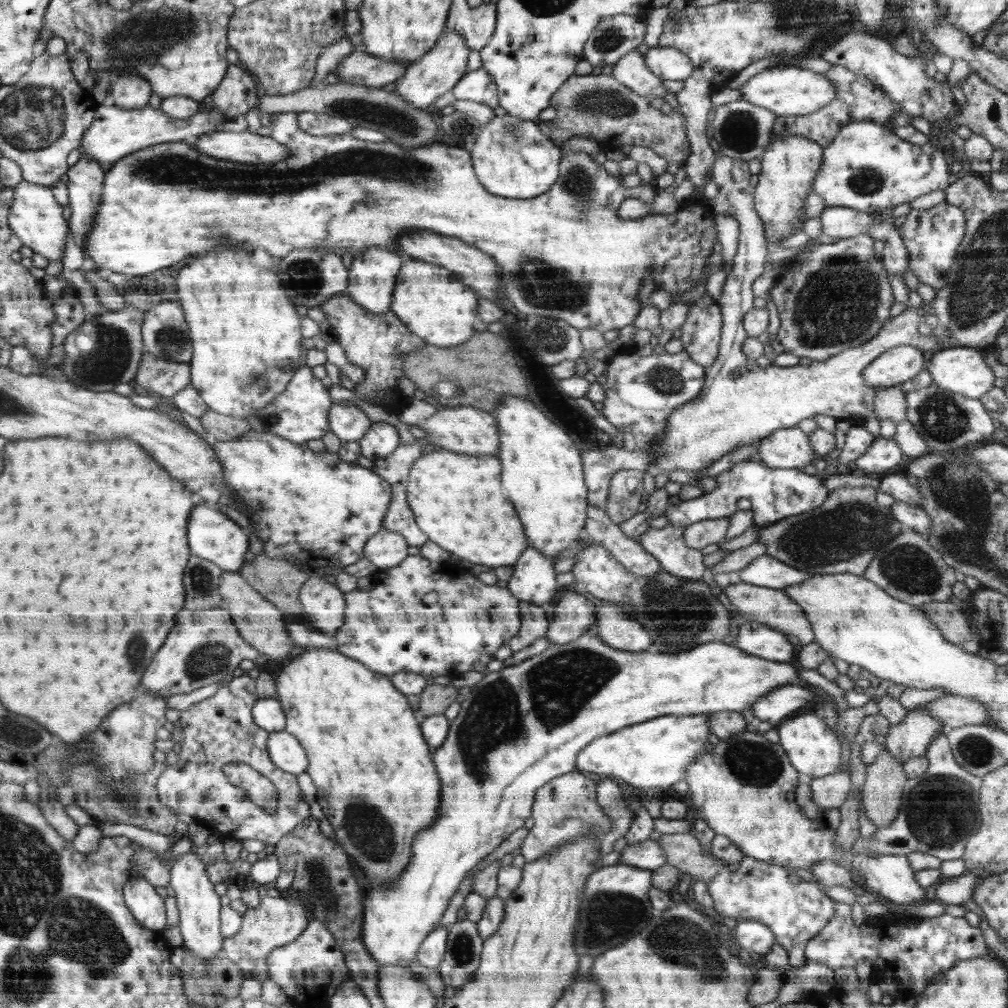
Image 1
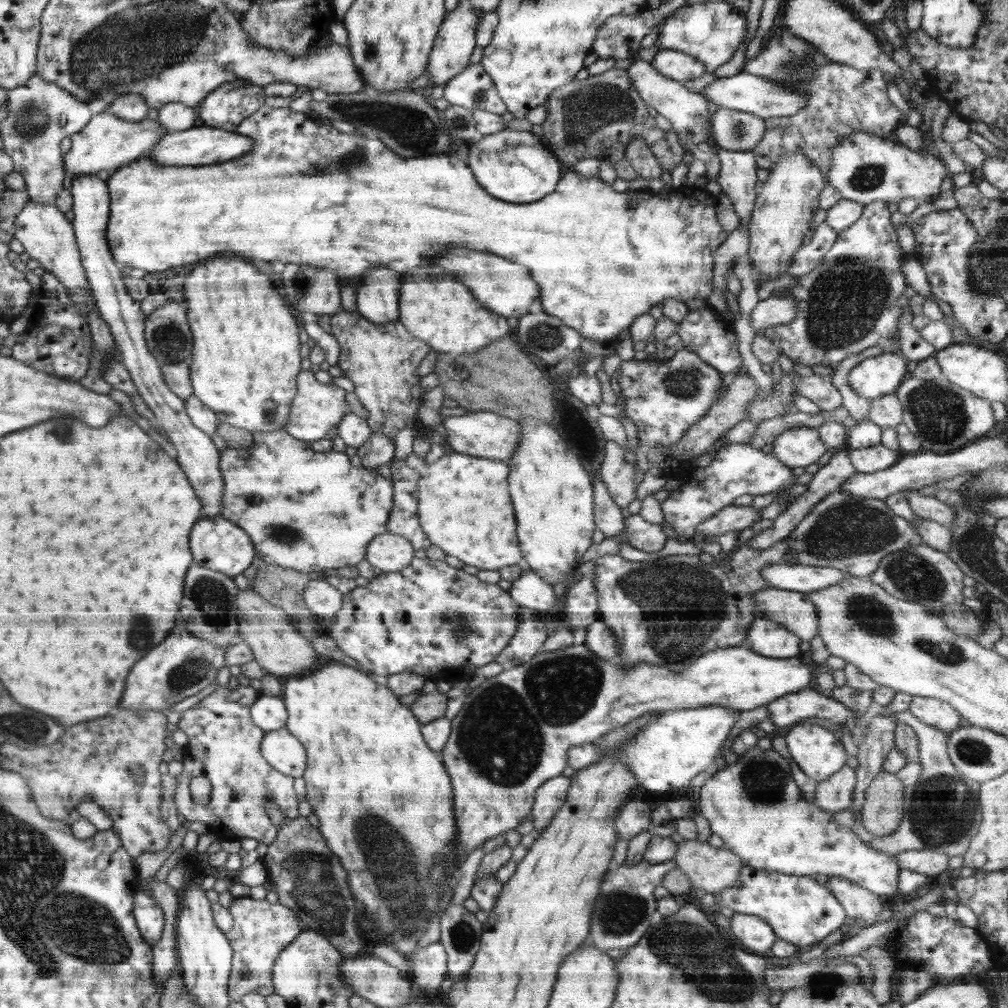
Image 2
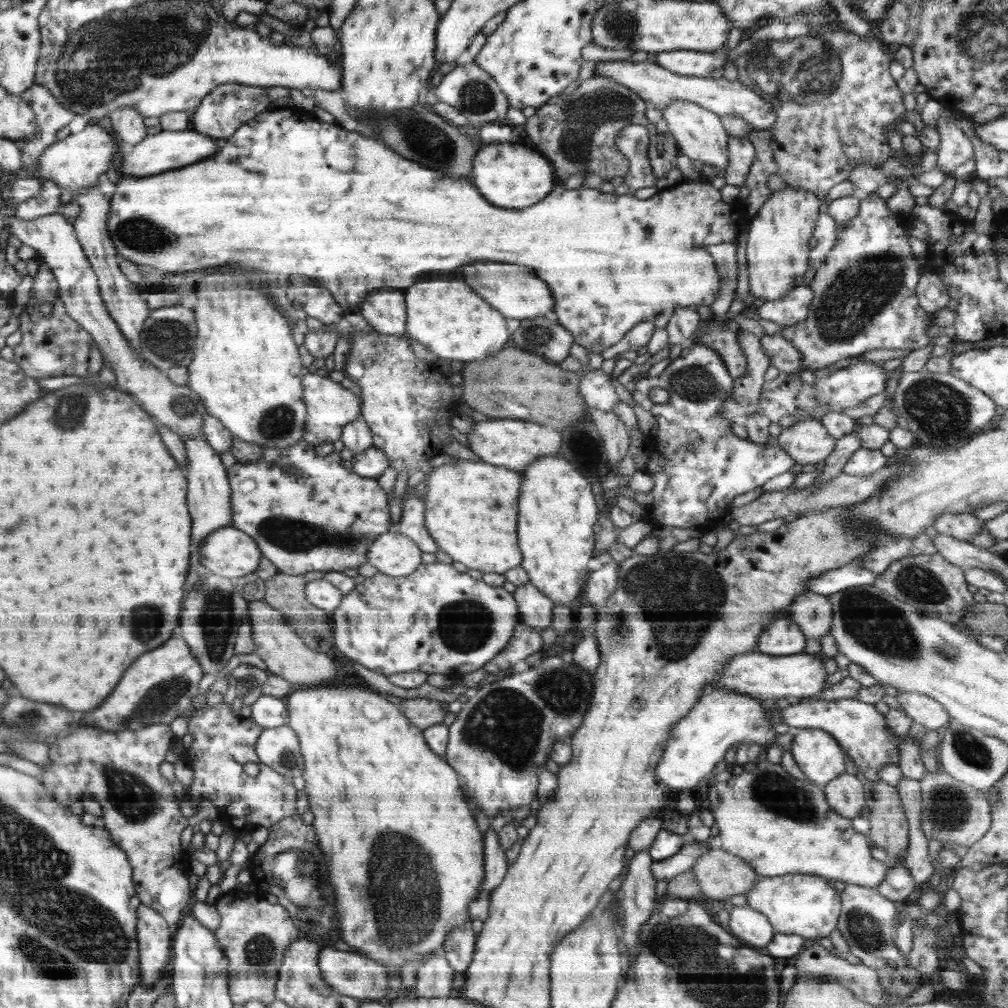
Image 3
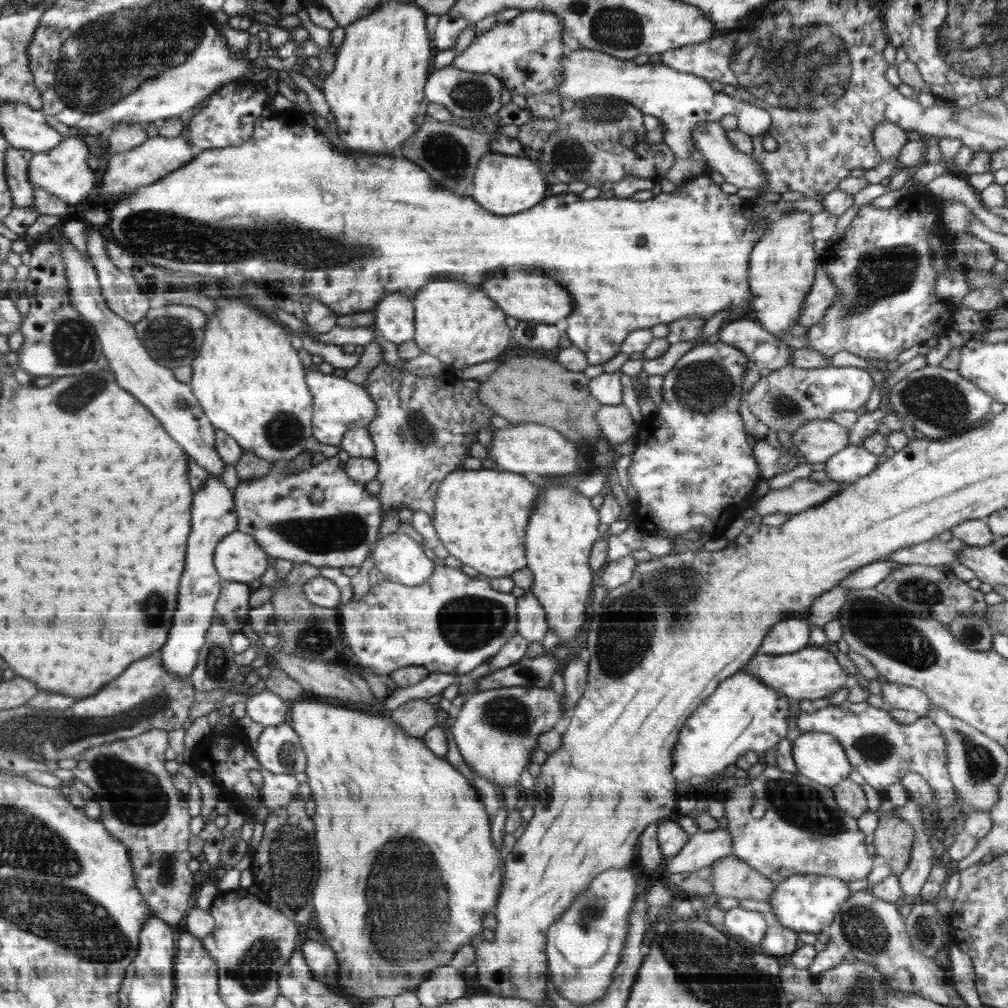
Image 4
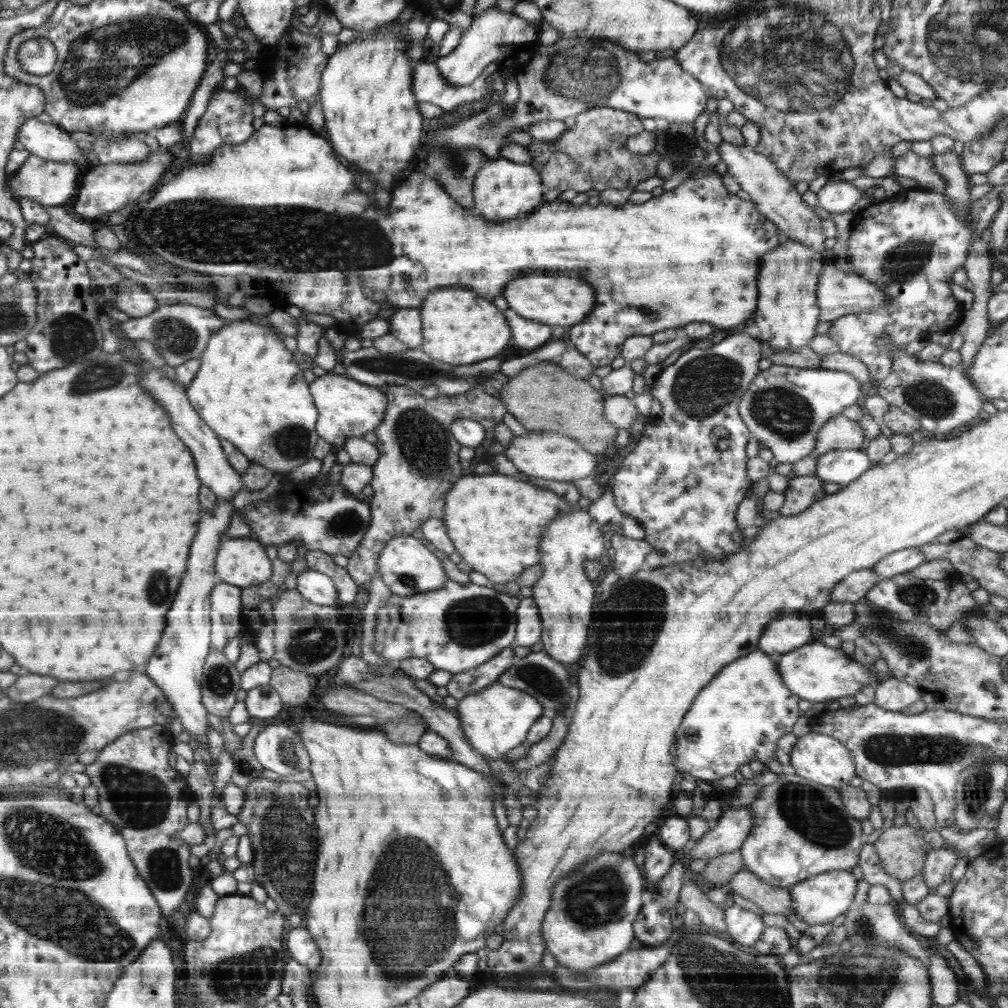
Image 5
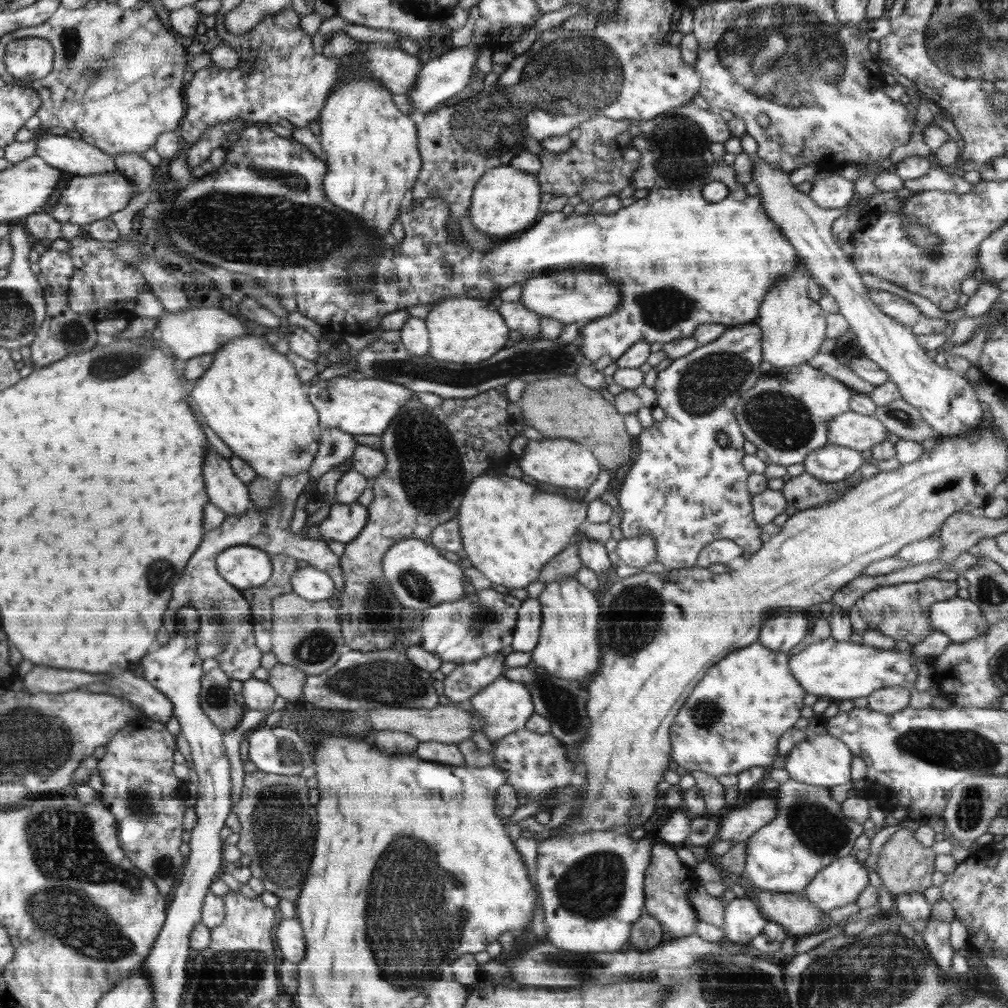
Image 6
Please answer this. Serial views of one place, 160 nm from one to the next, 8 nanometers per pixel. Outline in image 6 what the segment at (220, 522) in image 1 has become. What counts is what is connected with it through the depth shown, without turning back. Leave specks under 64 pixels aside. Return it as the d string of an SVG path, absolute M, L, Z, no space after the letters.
M253 545L226 549L216 559L218 572L239 590L262 586L270 578L270 558Z

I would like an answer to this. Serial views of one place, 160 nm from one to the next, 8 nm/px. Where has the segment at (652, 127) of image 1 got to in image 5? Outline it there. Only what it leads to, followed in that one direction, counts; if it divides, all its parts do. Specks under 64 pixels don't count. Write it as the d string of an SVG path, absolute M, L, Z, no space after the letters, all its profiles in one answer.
M607 106L591 108L576 116L576 125L560 135L556 141L539 141L533 137L530 146L527 147L531 154L530 164L536 169L541 178L545 190L572 189L576 192L601 193L608 189L632 188L639 182L655 176L656 165L659 164L660 154L658 151L650 151L646 154L630 152L625 147L626 139L629 136L640 134L643 131L642 118L625 110L616 110Z

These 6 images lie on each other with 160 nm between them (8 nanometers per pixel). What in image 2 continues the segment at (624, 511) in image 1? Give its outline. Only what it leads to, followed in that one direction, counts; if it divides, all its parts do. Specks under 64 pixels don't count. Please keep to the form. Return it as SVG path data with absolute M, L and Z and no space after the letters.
M607 440L604 461L600 466L600 479L608 489L612 500L621 509L636 500L637 484L634 482L635 470L626 461L622 446Z

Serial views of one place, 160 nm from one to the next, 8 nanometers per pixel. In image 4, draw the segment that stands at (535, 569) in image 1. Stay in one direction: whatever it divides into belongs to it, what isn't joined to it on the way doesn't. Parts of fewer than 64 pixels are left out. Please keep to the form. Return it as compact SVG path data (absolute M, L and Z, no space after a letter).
M529 591L517 598L517 632L526 640L543 640L549 628L545 610L540 601Z

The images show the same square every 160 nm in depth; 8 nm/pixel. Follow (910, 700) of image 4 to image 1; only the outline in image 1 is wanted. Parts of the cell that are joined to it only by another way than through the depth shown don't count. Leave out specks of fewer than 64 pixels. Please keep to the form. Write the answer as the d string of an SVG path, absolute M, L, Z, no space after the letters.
M944 695L925 706L927 713L943 724L943 732L973 724L989 724L987 708L973 698Z

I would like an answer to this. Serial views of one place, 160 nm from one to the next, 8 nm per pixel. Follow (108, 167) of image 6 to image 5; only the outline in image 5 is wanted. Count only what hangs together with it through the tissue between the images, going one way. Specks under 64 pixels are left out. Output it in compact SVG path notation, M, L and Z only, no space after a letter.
M36 116L26 120L19 129L17 140L22 142L30 154L40 156L44 160L94 163L94 152L89 153L87 158L65 129L52 123L42 123Z

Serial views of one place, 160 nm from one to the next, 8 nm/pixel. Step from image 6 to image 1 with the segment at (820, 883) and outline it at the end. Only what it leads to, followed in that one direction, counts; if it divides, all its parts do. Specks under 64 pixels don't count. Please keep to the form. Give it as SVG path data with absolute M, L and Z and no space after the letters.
M744 855L738 862L727 864L707 885L718 914L737 921L758 921L773 932L775 942L787 950L788 970L792 971L808 962L805 958L806 945L834 914L834 901L820 884L814 880L804 881L787 867L751 856Z

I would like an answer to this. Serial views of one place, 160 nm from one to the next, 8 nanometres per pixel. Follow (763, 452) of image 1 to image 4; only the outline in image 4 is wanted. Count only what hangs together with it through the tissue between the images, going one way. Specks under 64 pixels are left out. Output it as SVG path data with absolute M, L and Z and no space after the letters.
M817 419L806 423L791 435L791 442L796 446L807 462L826 462L828 458L849 445L848 429L827 419Z

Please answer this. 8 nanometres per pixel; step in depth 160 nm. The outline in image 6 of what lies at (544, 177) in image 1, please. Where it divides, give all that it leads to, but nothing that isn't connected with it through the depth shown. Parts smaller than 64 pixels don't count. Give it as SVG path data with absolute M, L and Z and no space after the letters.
M509 164L491 168L482 174L473 188L469 208L471 223L494 240L512 238L528 229L538 218L541 196L536 175L516 170Z

